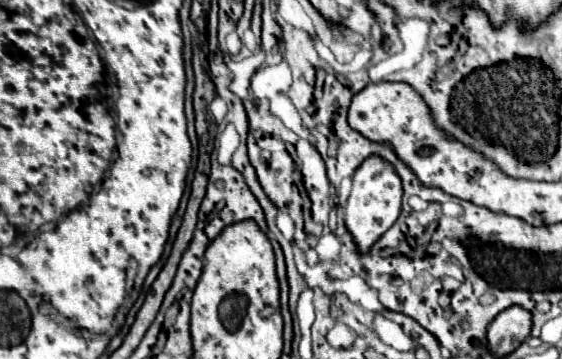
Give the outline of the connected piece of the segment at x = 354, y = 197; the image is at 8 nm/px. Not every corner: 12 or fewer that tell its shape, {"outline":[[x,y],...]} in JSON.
{"outline":[[371,155],[353,175],[345,223],[359,251],[397,221],[401,179]]}

